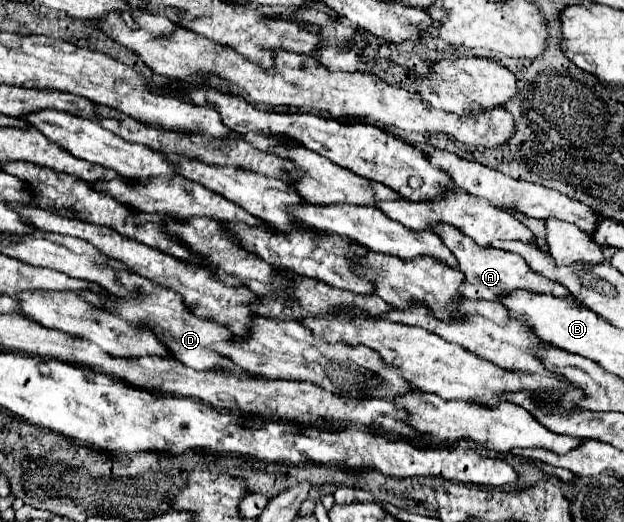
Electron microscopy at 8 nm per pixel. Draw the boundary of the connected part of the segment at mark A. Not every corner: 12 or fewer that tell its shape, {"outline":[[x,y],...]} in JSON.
{"outline":[[453,225],[435,233],[465,273],[465,297],[499,301],[509,291],[581,305],[503,249],[487,249]]}

